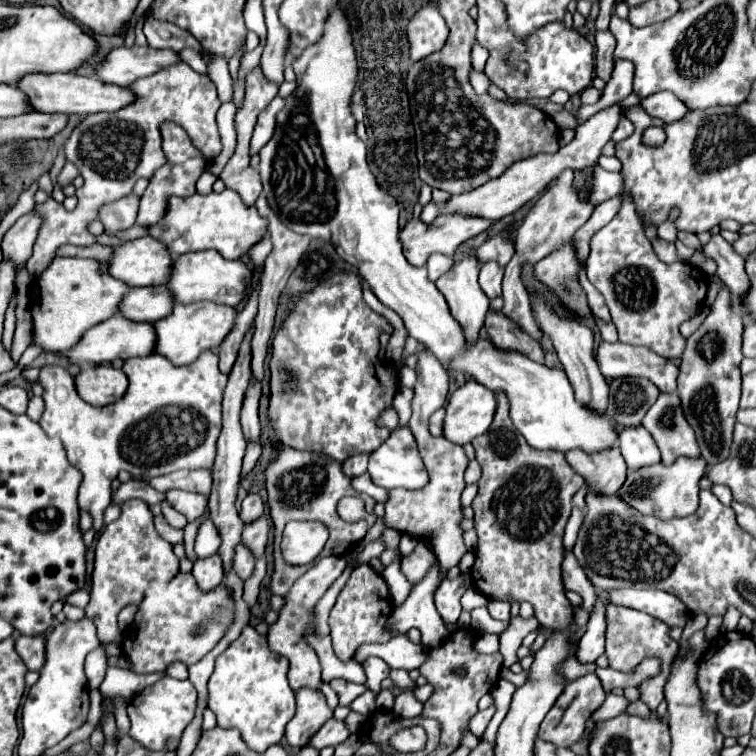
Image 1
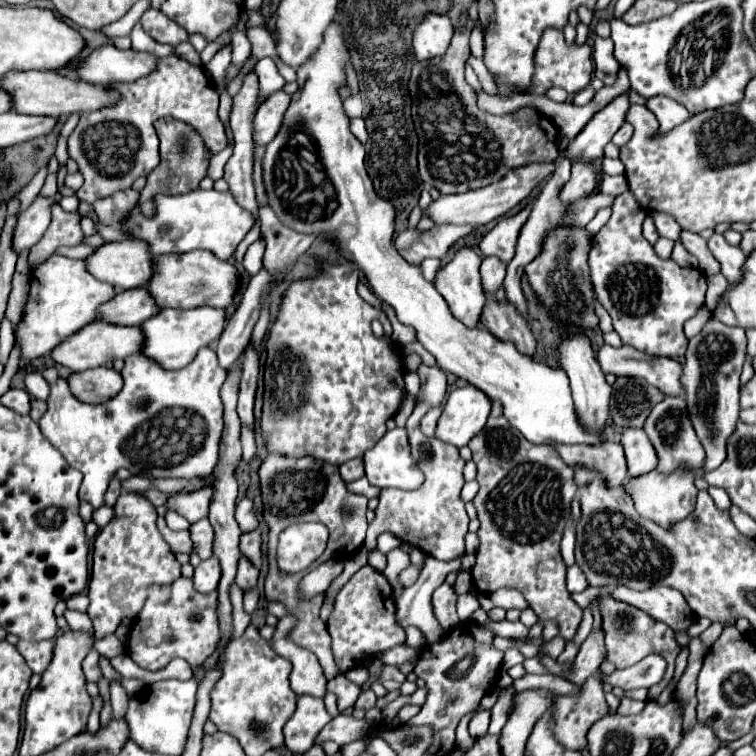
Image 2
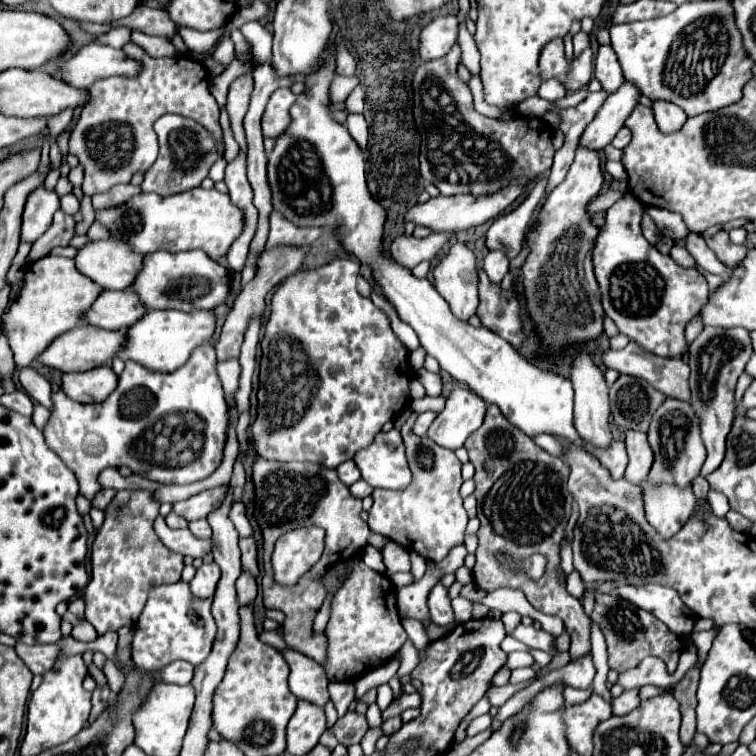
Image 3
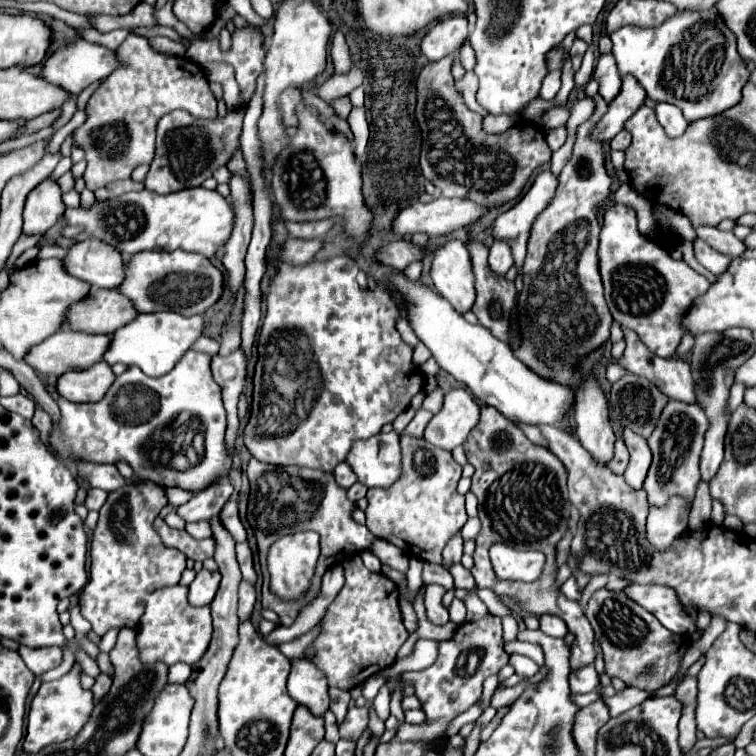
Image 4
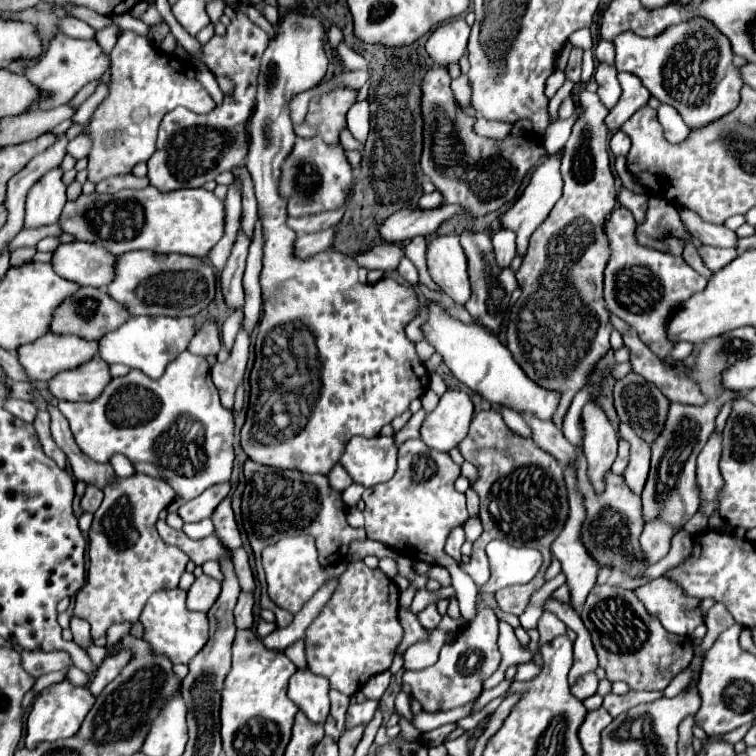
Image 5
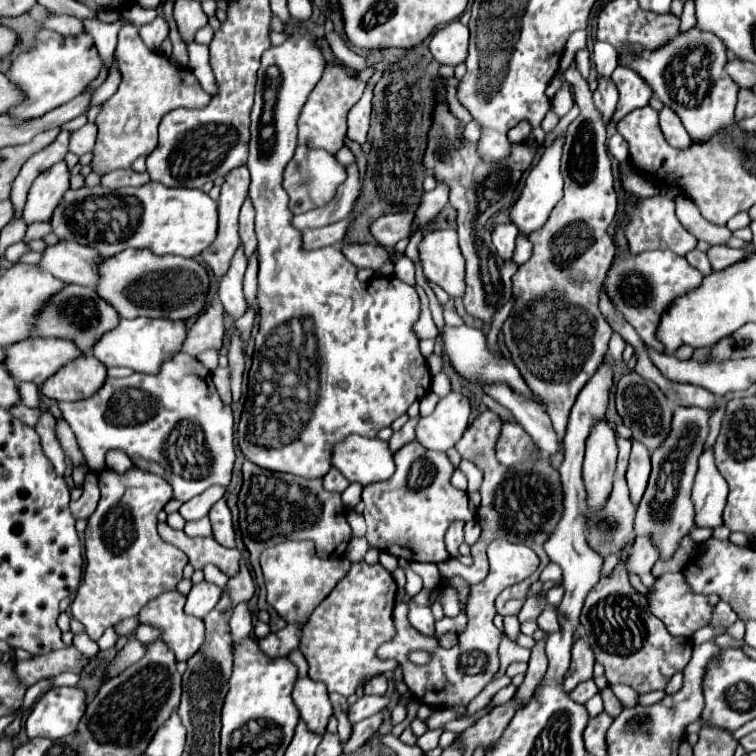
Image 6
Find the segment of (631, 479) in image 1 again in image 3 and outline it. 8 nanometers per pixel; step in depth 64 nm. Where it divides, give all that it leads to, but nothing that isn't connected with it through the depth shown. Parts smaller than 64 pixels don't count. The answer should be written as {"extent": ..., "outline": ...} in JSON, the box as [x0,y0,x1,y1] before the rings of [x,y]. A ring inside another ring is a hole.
{"extent":[642,482,696,538],"outline":[[[642,482],[646,520],[656,528],[660,538],[672,538],[688,520],[696,506],[692,488],[676,488],[670,484],[652,486]]]}

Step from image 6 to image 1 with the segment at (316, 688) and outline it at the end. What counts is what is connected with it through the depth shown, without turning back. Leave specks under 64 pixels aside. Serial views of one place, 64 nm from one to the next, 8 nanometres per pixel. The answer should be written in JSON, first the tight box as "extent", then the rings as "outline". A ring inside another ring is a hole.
{"extent":[268,556,346,690],"outline":[[[330,556],[330,558],[322,558],[320,562],[316,562],[302,578],[298,578],[290,590],[290,594],[286,596],[286,604],[280,610],[278,620],[270,626],[268,630],[268,646],[272,652],[286,656],[290,660],[290,670],[288,670],[288,682],[292,690],[300,690],[300,688],[312,688],[312,690],[320,690],[322,684],[322,670],[320,670],[320,662],[316,652],[304,642],[304,630],[308,628],[310,622],[310,610],[316,606],[316,602],[322,598],[322,594],[332,586],[332,582],[344,572],[346,568],[346,558],[344,556]]]}

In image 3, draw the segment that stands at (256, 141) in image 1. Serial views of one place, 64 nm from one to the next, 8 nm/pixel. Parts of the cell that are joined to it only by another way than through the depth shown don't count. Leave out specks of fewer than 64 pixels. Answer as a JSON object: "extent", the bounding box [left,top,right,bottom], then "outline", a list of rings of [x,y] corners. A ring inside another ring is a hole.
{"extent":[262,88,298,138],"outline":[[[278,88],[270,96],[270,102],[268,102],[268,106],[264,110],[264,118],[262,118],[264,138],[276,138],[288,128],[288,124],[292,122],[290,106],[296,102],[296,98],[298,96],[290,88]]]}

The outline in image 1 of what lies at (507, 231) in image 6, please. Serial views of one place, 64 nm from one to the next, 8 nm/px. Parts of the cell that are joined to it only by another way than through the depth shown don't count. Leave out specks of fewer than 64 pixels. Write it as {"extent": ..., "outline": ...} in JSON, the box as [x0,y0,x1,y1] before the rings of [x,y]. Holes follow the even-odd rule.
{"extent":[480,260,504,300],"outline":[[[494,260],[482,264],[482,268],[480,268],[480,286],[490,300],[494,300],[498,294],[502,294],[502,290],[500,290],[502,276],[504,276],[504,268],[500,264],[496,264]]]}

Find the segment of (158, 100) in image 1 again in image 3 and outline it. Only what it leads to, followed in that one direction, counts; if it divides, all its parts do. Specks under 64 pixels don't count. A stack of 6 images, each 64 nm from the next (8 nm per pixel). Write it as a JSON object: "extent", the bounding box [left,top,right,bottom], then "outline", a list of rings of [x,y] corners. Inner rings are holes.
{"extent":[30,42,222,262],"outline":[[[128,42],[122,48],[132,60],[136,60],[142,70],[136,76],[112,76],[90,86],[88,106],[84,106],[76,128],[70,134],[70,154],[76,154],[84,164],[84,194],[106,192],[116,184],[128,184],[132,174],[138,170],[148,170],[158,156],[158,140],[154,132],[154,122],[168,112],[182,114],[200,122],[212,132],[216,140],[222,138],[218,124],[218,104],[208,88],[206,68],[186,56],[154,58],[146,54],[138,44]],[[128,126],[132,132],[132,148],[128,148],[122,128]],[[60,209],[53,217],[52,226],[32,244],[30,260],[34,262],[34,260],[44,258],[48,254],[48,250],[54,246],[66,246],[72,236],[74,236],[74,220],[72,220],[72,216],[64,214]]]}

